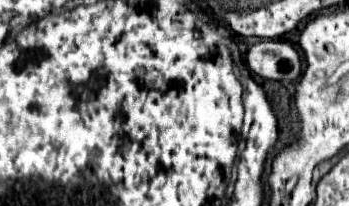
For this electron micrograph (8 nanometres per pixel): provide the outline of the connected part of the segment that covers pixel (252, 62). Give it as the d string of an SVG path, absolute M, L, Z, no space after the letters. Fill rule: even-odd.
M283 41L255 43L247 53L247 65L253 73L273 81L297 81L301 77L301 57Z

